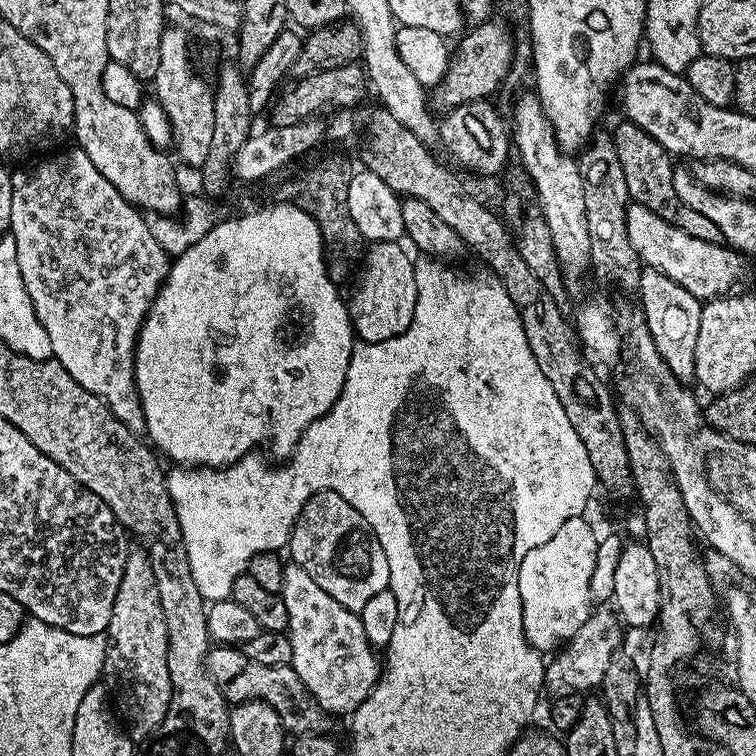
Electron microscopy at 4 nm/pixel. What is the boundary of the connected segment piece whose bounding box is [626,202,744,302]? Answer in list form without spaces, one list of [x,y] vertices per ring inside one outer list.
[[[629,203],[626,230],[630,234],[630,244],[647,267],[666,274],[666,278],[674,278],[678,286],[690,290],[698,301],[707,302],[729,295],[744,276],[744,260],[739,251],[731,252],[720,242],[711,244],[702,238],[694,238],[678,230],[678,226],[670,226],[670,222],[658,218],[658,214],[646,210],[641,204]]]

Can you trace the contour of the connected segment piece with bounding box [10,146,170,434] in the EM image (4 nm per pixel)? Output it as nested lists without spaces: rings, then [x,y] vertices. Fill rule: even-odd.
[[[79,146],[73,147],[73,152],[64,152],[61,156],[52,156],[41,164],[33,166],[29,172],[12,172],[12,201],[10,202],[10,235],[18,246],[18,267],[22,270],[22,282],[26,282],[26,290],[30,294],[30,302],[34,302],[34,314],[38,314],[38,322],[46,329],[50,338],[52,355],[90,394],[102,398],[111,410],[131,432],[140,434],[145,431],[146,421],[140,405],[140,395],[136,389],[136,339],[140,336],[140,328],[144,324],[146,314],[168,277],[170,267],[170,252],[152,233],[149,221],[143,220],[135,204],[129,204],[128,199],[90,162],[90,158]]]

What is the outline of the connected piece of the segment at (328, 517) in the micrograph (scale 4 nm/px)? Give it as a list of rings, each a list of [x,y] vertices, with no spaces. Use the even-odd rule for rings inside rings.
[[[314,494],[305,502],[290,533],[291,563],[298,565],[301,573],[308,575],[319,591],[330,594],[334,602],[342,602],[342,606],[350,611],[360,613],[374,594],[388,588],[390,566],[386,566],[386,554],[378,538],[372,533],[366,518],[362,518],[362,514],[358,514],[358,510],[354,510],[354,506],[350,506],[340,494]]]

